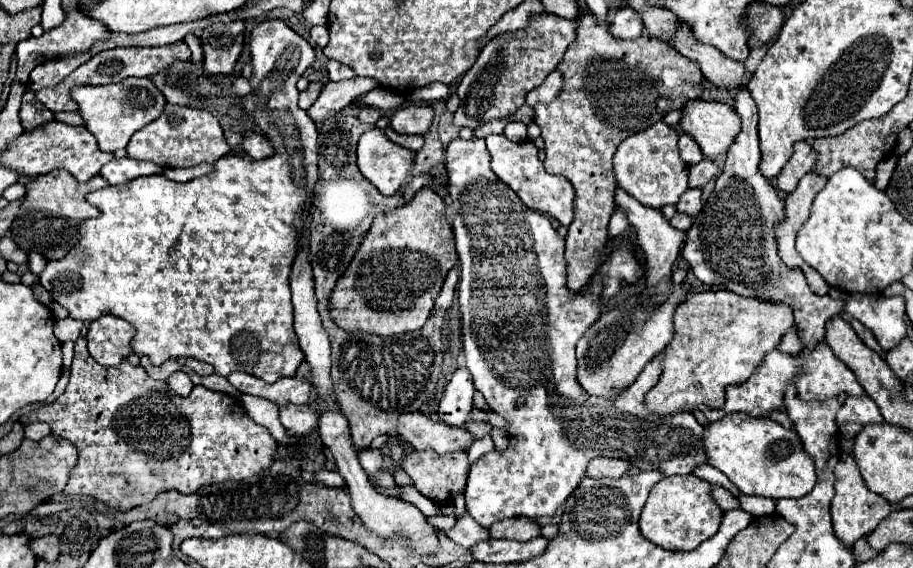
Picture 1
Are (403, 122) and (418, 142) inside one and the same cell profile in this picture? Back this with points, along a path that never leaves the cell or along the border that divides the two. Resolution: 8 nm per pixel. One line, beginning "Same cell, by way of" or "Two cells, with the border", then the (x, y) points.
Two cells, with the border (388, 126), (391, 126), (395, 133), (400, 133), (403, 135), (415, 134), (424, 136)

